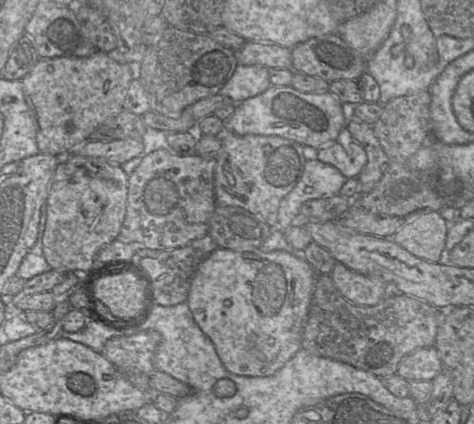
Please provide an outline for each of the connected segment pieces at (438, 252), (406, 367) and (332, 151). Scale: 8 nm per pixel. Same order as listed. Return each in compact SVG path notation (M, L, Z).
M438 211L428 212L406 222L392 239L412 255L438 263L446 249L448 227Z
M434 346L406 355L399 363L397 375L407 381L432 381L442 370L442 361Z
M354 140L349 145L336 141L318 149L317 159L336 167L347 179L357 178L367 163L364 148Z

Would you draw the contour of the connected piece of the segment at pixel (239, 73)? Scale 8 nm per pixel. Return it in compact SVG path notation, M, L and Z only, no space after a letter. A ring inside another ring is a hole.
M239 65L229 81L218 92L227 96L234 103L259 95L271 86L269 68L263 65Z

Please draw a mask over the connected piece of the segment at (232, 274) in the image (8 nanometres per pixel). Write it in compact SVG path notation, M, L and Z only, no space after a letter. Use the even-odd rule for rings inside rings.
M217 247L194 272L186 303L195 322L211 340L223 366L230 373L251 377L270 376L301 348L316 275L302 253L295 256L279 250L264 253L260 249L237 252Z

